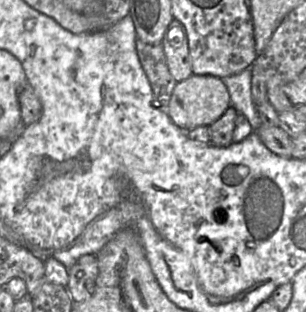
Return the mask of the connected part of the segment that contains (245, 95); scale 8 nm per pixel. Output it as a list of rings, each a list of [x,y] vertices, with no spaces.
[[[252,66],[221,79],[228,89],[231,105],[246,116],[253,130],[256,130],[262,122],[251,94]]]

